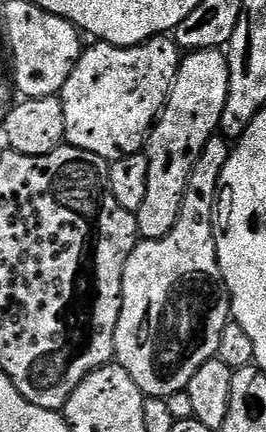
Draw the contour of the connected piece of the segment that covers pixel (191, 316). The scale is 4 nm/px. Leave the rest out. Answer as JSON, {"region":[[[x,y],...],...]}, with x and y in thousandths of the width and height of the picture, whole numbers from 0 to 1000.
{"region":[[[808,315],[793,324],[778,324],[778,333],[763,343],[748,370],[733,370],[733,389],[703,417],[703,444],[688,454],[688,472],[673,491],[673,509],[658,509],[658,528],[643,528],[643,537],[609,551],[553,551],[519,558],[515,572],[492,583],[492,593],[477,593],[477,611],[462,620],[462,685],[455,688],[447,750],[432,759],[432,806],[425,808],[432,838],[436,845],[459,847],[485,863],[492,880],[508,880],[508,889],[530,900],[530,910],[564,921],[624,924],[643,919],[647,912],[707,905],[718,870],[733,870],[733,861],[748,861],[748,852],[763,852],[763,843],[778,843],[816,824],[823,778],[838,778],[838,759],[868,741],[861,671],[846,662],[831,623],[816,609],[816,535],[808,530],[816,454],[831,444],[831,400],[838,398],[838,380],[853,380],[861,368],[865,345],[865,322],[842,315]]]}

